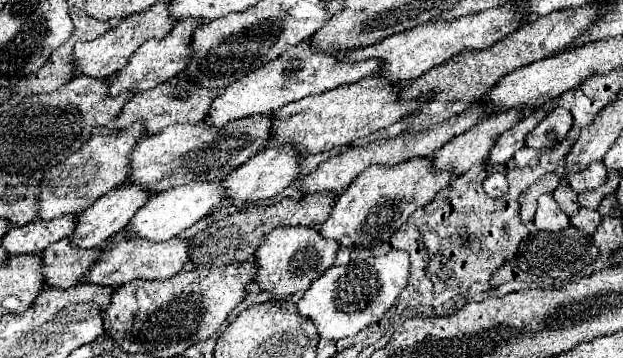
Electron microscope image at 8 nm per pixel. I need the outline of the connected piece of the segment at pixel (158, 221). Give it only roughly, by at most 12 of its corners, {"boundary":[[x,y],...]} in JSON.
{"boundary":[[218,183],[152,195],[126,235],[168,241],[222,203]]}

